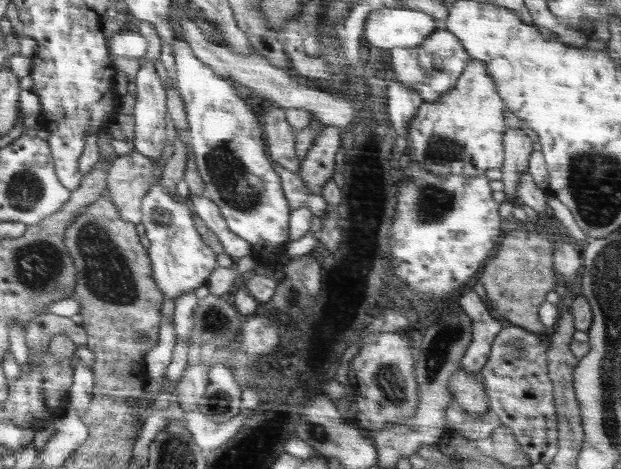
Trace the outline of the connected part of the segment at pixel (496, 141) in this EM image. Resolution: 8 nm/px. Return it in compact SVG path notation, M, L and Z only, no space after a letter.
M471 58L472 66L464 70L464 78L460 78L460 86L448 94L448 98L436 99L434 103L424 103L418 108L410 126L408 138L405 139L403 156L412 157L420 165L424 165L435 176L460 175L469 178L481 176L491 168L502 168L504 162L504 132L506 132L505 111L508 110L505 100L501 98L497 84L489 75L487 64Z

